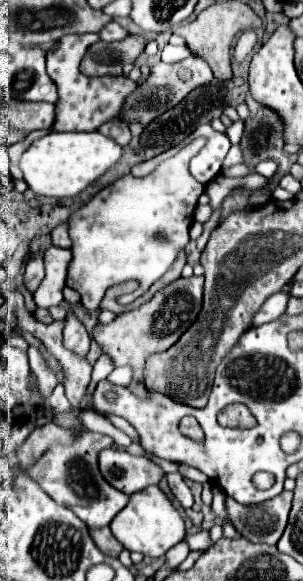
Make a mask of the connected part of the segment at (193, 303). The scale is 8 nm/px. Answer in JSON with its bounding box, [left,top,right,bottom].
[93,276,203,396]

